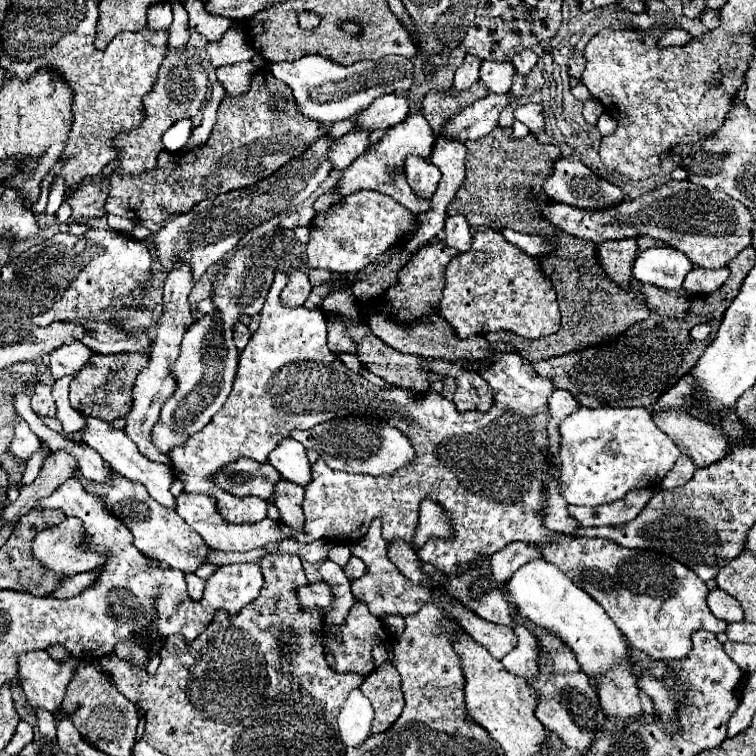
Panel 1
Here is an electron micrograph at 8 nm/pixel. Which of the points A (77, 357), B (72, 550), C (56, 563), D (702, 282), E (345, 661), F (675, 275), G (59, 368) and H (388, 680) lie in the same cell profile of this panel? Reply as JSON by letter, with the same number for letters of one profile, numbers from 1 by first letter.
{"A":1,"B":2,"C":2,"D":3,"E":4,"F":5,"G":1,"H":6}

